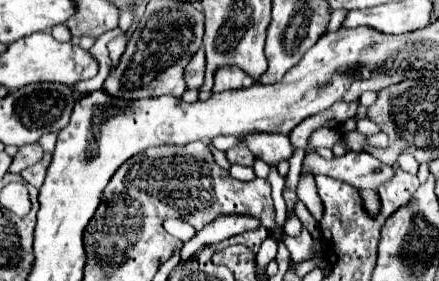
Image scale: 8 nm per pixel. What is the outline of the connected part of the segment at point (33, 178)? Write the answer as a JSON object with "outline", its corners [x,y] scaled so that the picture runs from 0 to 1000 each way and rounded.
{"outline":[[[100,548],[93,573],[84,577],[84,584],[75,584],[71,598],[57,598],[57,605],[48,612],[52,641],[66,648],[66,655],[75,655],[80,669],[91,673],[103,641],[107,598],[114,587],[116,566],[118,548]]]}

